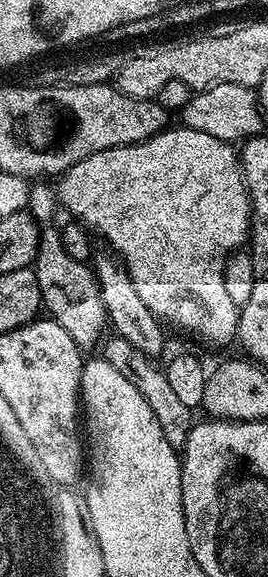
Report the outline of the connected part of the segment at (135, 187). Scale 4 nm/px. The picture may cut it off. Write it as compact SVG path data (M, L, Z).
M174 127L152 139L101 149L85 157L85 161L77 161L58 180L57 199L72 220L82 223L96 236L99 234L123 260L141 301L149 305L160 321L188 331L203 343L223 347L236 338L239 329L239 308L227 296L223 266L232 251L240 250L248 242L251 196L243 180L240 156L232 144L209 137L209 133L197 133L197 129Z

